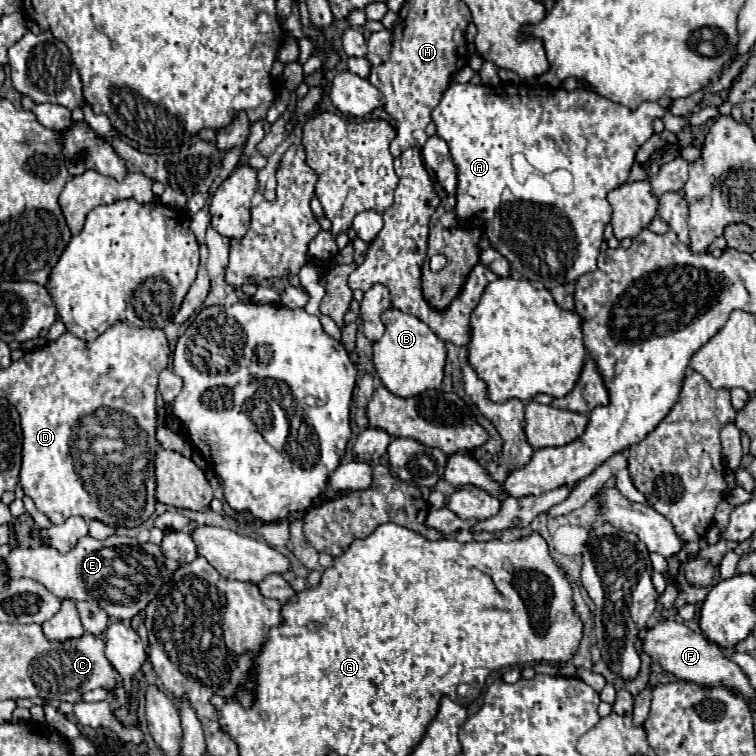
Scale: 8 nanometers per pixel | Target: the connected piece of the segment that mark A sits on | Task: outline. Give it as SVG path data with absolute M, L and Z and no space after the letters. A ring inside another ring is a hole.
M454 82L442 96L440 104L434 108L432 112L432 120L438 128L438 136L444 138L450 146L450 154L454 158L454 164L458 168L458 188L456 188L456 198L458 198L458 204L456 204L456 216L460 220L472 220L472 218L478 218L482 220L484 224L484 238L488 238L492 242L492 246L504 254L512 266L512 274L518 274L522 272L522 278L528 278L530 282L538 282L542 284L544 288L552 290L560 284L566 284L566 282L576 282L578 276L586 274L586 272L592 272L596 270L596 258L598 258L598 252L600 252L600 244L602 244L602 232L604 232L604 226L610 222L610 214L612 214L612 208L606 200L606 194L610 190L614 190L616 186L622 186L626 180L628 180L628 174L630 174L630 166L634 162L634 156L636 156L636 150L638 146L642 146L650 136L652 136L652 118L662 118L664 116L664 108L658 104L658 102L642 102L636 110L628 110L626 106L620 106L612 100L606 100L606 98L600 98L596 92L590 92L590 90L574 90L574 92L566 92L564 88L534 88L534 86L526 86L526 84L502 84L502 86L474 86L474 84L458 84ZM528 148L544 148L546 156L542 158L542 166L538 168L540 172L554 172L558 168L566 168L572 178L574 178L574 190L572 194L552 194L550 198L542 198L542 200L534 200L534 198L528 198L528 192L520 194L520 196L512 196L512 198L506 198L506 202L502 200L502 194L504 194L504 188L508 186L508 172L512 172L512 156L516 152L524 154L526 160L528 160Z

